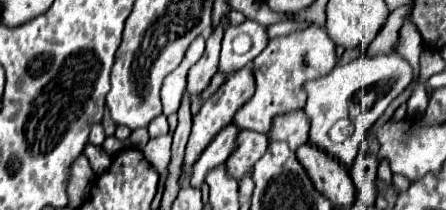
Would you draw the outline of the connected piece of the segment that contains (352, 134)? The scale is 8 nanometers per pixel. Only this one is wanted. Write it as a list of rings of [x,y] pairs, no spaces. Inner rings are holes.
[[[394,54],[380,56],[362,56],[352,60],[350,64],[336,66],[330,74],[310,80],[304,84],[308,94],[304,112],[310,118],[310,142],[336,156],[342,164],[352,168],[354,158],[358,154],[360,142],[364,140],[370,126],[382,116],[388,104],[408,88],[412,80],[412,68],[406,60]],[[372,92],[370,108],[362,104],[362,94]]]

